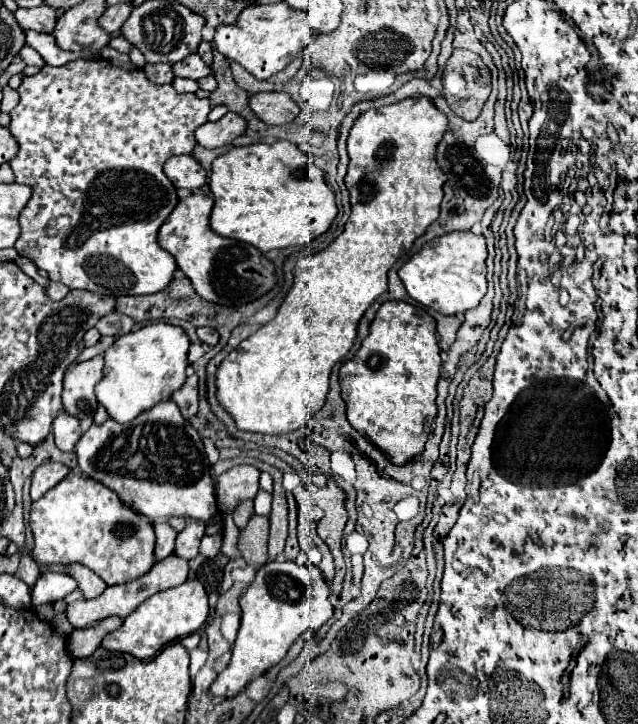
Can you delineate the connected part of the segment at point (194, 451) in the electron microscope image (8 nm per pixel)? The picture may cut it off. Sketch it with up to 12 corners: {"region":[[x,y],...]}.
{"region":[[172,401],[90,425],[80,469],[146,515],[218,513],[198,431]]}

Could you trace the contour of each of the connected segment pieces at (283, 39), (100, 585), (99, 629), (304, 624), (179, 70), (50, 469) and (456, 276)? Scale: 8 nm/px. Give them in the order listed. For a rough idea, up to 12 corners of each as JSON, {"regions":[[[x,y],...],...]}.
{"regions":[[[286,1],[248,5],[220,23],[214,47],[258,79],[310,41],[306,13]],[[80,563],[70,565],[86,599],[102,595],[104,583]],[[120,617],[78,629],[68,637],[72,657],[88,657],[122,625]],[[262,565],[240,597],[232,659],[210,687],[236,697],[334,615],[320,571]],[[198,53],[172,65],[176,77],[198,81],[212,75]],[[44,463],[32,475],[32,499],[58,485],[70,469]],[[428,241],[398,271],[408,295],[442,315],[486,295],[486,241]]]}

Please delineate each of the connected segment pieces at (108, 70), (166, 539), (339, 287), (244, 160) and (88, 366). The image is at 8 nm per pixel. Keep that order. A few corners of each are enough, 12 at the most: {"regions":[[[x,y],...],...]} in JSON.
{"regions":[[[106,59],[44,65],[10,111],[14,249],[150,295],[176,261],[168,157],[210,101]],[[154,523],[156,559],[172,555],[176,531]],[[426,97],[348,135],[352,215],[296,263],[274,319],[230,351],[240,431],[322,409],[390,267],[438,217]],[[290,141],[214,159],[210,227],[262,253],[338,213]],[[102,357],[74,363],[64,375],[64,411],[84,429],[98,407],[94,387]]]}

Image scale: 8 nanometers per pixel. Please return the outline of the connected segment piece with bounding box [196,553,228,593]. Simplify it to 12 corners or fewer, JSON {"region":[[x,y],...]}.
{"region":[[226,555],[208,559],[196,577],[208,593],[220,589]]}

